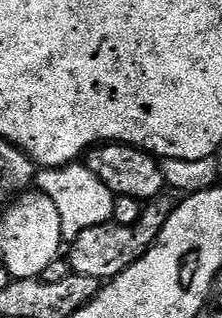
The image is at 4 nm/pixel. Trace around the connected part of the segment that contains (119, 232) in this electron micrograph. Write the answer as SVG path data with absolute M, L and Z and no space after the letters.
M169 195L155 197L143 208L140 219L136 219L136 223L131 225L107 223L90 227L88 231L80 231L80 235L76 235L76 239L68 245L68 253L70 249L68 264L71 273L92 275L92 279L105 283L128 271L132 263L139 261L154 246L160 231L164 231L164 223L168 223L175 204L175 198L172 199Z

